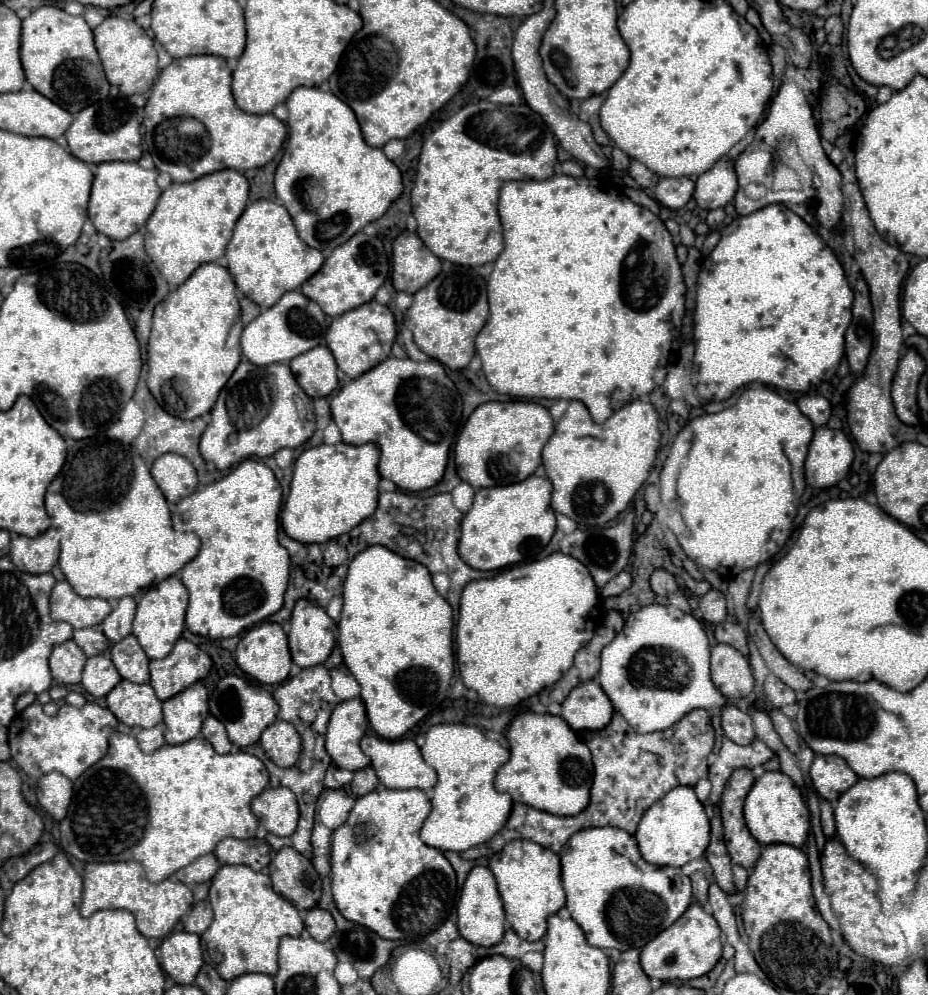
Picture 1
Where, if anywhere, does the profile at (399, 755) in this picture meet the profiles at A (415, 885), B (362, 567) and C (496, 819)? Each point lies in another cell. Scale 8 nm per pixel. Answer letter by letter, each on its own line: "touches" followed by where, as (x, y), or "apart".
A: touches (404, 789)
B: touches (383, 737)
C: touches (433, 769)

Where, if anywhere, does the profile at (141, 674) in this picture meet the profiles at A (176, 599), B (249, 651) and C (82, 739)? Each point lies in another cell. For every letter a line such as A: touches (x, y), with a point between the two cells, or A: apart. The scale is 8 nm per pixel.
A: touches (141, 646)
B: apart
C: apart

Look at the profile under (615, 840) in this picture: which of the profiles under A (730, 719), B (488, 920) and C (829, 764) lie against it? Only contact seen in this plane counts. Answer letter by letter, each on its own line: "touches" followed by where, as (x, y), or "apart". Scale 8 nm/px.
A: apart
B: apart
C: apart

